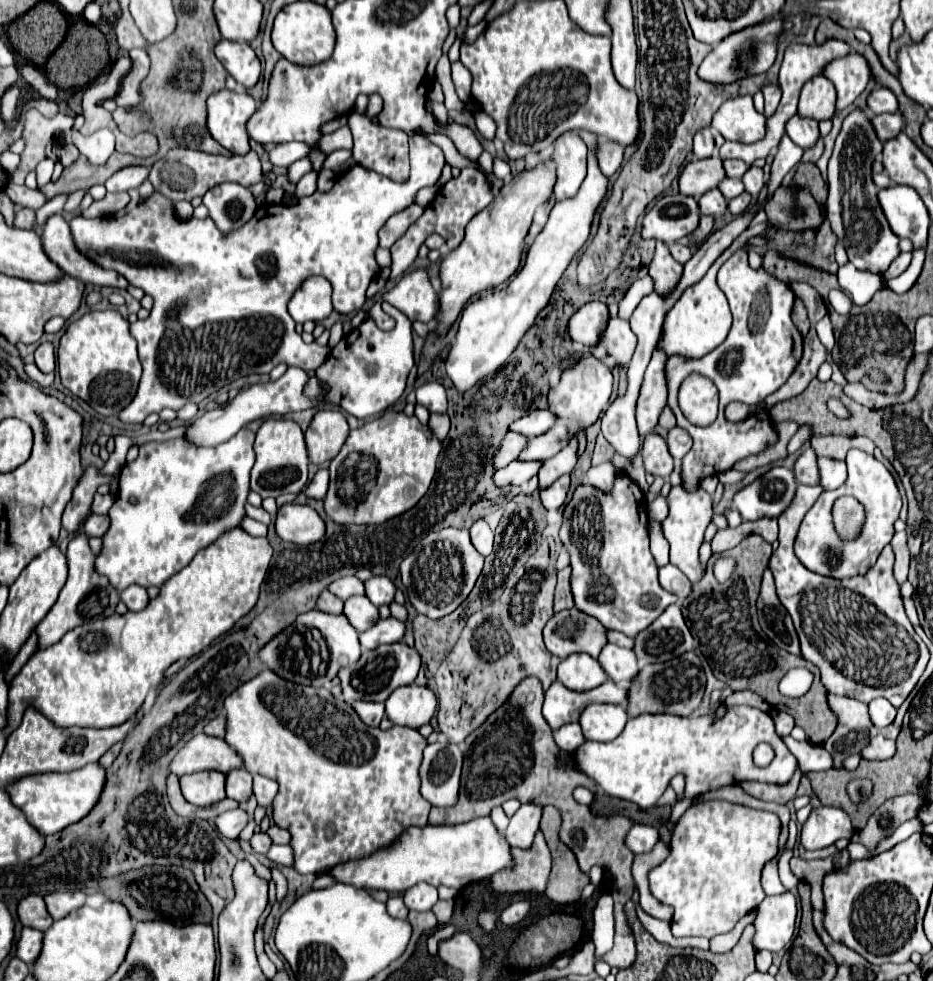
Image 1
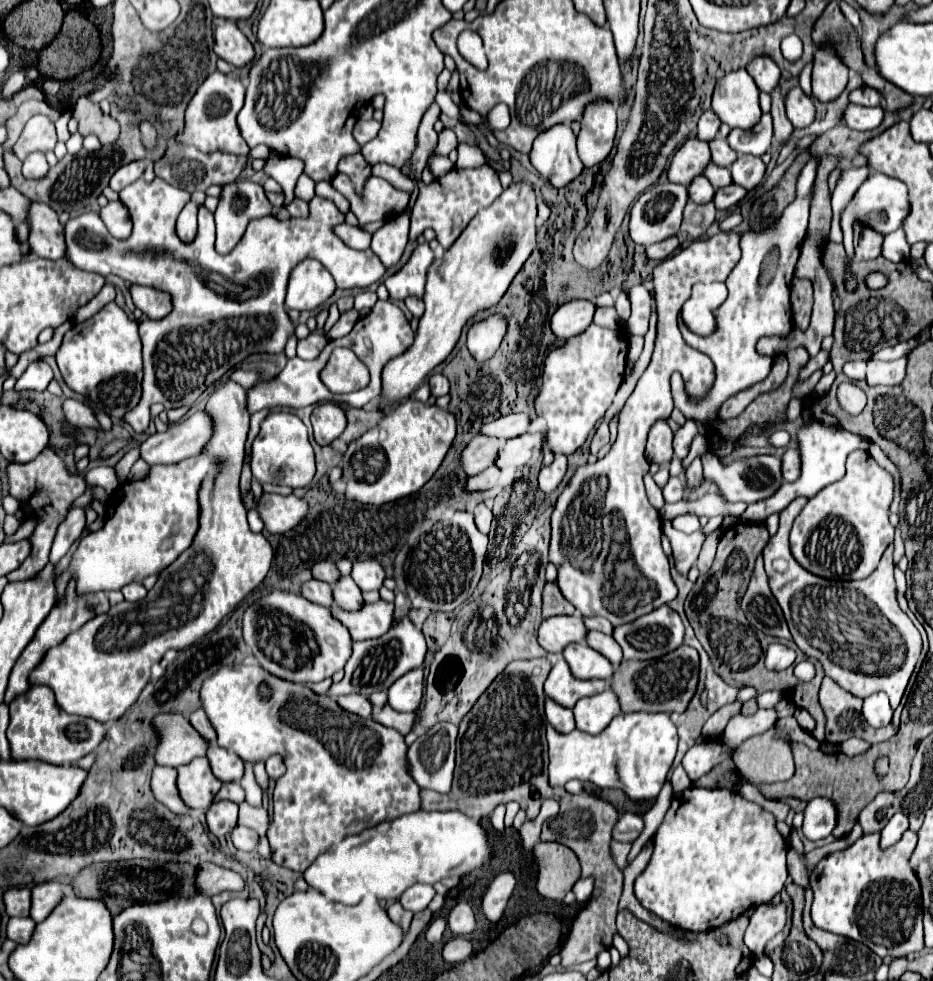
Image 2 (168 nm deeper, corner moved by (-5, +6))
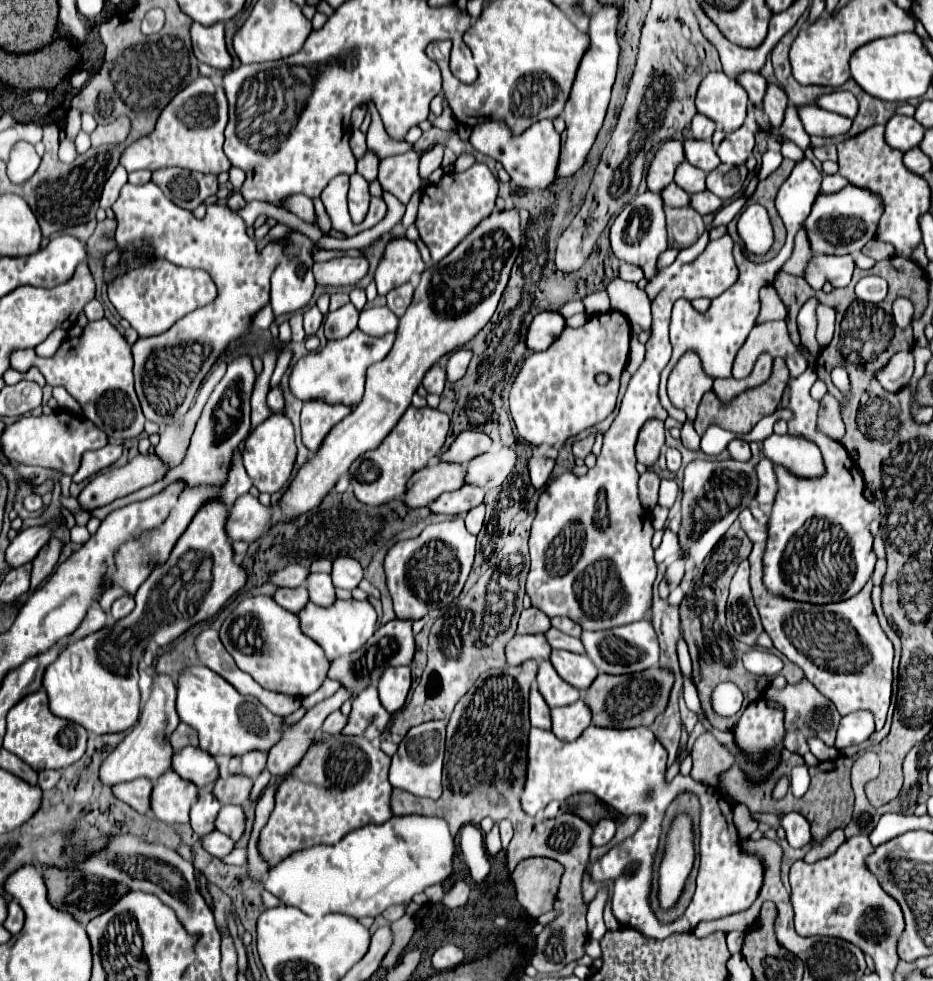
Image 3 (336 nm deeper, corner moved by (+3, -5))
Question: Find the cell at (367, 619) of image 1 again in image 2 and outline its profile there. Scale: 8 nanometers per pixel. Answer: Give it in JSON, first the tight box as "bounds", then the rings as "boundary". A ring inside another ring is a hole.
{"bounds":[332,576,364,610],"boundary":[[[340,576],[332,584],[332,596],[334,602],[344,610],[356,610],[364,602],[360,588],[356,588],[356,582],[350,576]]]}

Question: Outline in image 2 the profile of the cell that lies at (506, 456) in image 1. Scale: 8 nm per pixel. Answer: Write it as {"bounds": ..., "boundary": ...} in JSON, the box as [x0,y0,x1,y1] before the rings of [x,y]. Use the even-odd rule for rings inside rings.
{"bounds":[460,436,504,476],"boundary":[[[474,436],[466,448],[460,452],[460,468],[466,476],[480,474],[484,468],[492,466],[492,458],[504,446],[504,440],[488,440],[488,436]]]}

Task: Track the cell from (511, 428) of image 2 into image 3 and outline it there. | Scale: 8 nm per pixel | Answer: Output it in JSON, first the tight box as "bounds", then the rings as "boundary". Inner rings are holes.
{"bounds":[440,431,494,465],"boundary":[[[462,431],[454,439],[454,443],[450,445],[450,449],[440,455],[440,459],[442,461],[452,461],[452,463],[466,465],[474,457],[490,451],[492,443],[494,441],[486,433],[480,433],[480,431]]]}

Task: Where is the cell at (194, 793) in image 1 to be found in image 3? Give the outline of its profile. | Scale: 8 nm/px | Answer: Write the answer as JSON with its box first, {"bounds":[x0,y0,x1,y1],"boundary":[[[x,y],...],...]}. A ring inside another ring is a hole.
{"bounds":[152,771,200,823],"boundary":[[[166,771],[152,791],[152,813],[164,823],[188,823],[188,811],[196,803],[200,789],[186,779],[180,779],[176,771]]]}

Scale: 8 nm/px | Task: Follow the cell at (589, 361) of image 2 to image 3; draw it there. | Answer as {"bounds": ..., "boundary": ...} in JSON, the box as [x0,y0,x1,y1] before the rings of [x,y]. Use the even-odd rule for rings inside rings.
{"bounds":[510,311,628,447],"boundary":[[[610,311],[590,317],[580,329],[566,327],[546,351],[526,357],[510,391],[510,413],[518,435],[532,445],[546,443],[554,447],[604,421],[616,407],[620,373],[628,361],[628,343],[628,319],[618,311]],[[598,373],[608,373],[610,381],[598,385]]]}

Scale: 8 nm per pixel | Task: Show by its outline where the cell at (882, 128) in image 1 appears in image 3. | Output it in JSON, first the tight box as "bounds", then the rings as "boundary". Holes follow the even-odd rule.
{"bounds":[798,107,852,137],"boundary":[[[798,107],[802,125],[808,135],[820,135],[820,137],[836,137],[846,133],[852,127],[852,119],[840,117],[836,113],[824,111],[820,107]]]}

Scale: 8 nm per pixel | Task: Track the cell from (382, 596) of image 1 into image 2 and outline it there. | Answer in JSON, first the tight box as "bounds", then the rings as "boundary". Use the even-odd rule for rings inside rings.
{"bounds":[352,560,386,590],"boundary":[[[356,560],[352,564],[352,578],[360,590],[378,590],[386,572],[376,560]]]}

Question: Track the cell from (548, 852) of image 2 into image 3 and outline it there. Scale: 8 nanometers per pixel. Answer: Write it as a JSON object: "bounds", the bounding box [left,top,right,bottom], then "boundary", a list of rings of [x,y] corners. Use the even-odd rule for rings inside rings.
{"bounds":[512,857,564,917],"boundary":[[[546,857],[524,859],[516,865],[512,873],[516,897],[530,917],[540,917],[554,907],[562,873],[564,867]]]}

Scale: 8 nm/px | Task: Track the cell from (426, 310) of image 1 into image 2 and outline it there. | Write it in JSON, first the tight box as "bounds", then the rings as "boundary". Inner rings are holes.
{"bounds":[384,244,434,300],"boundary":[[[416,244],[410,260],[392,276],[388,276],[384,280],[390,298],[394,300],[404,300],[406,296],[420,296],[424,294],[424,280],[426,280],[426,272],[428,266],[434,260],[434,252],[430,250],[430,246],[424,244]]]}

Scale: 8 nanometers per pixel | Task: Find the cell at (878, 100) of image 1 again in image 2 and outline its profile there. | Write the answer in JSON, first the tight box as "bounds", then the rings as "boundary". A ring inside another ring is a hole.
{"bounds":[848,86,882,106],"boundary":[[[860,86],[860,88],[852,90],[848,98],[852,104],[860,104],[860,106],[880,106],[882,104],[880,92],[870,86]]]}

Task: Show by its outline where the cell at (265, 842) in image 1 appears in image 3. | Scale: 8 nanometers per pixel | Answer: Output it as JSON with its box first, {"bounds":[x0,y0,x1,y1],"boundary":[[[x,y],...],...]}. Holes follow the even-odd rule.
{"bounds":[202,831,236,859],"boundary":[[[212,831],[210,835],[202,837],[202,845],[204,845],[204,849],[206,849],[210,855],[214,855],[214,857],[218,857],[218,859],[224,859],[226,855],[232,853],[236,841],[234,841],[232,837],[228,837],[228,835],[220,833],[220,831]]]}

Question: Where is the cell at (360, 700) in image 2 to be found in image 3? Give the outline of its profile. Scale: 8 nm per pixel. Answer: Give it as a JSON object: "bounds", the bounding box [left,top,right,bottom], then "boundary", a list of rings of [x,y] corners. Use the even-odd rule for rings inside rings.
{"bounds":[322,709,348,735],"boundary":[[[338,709],[338,711],[334,711],[332,715],[328,715],[328,719],[326,719],[324,725],[322,725],[322,731],[324,731],[324,733],[330,733],[330,735],[336,735],[336,733],[342,731],[344,723],[348,723],[348,715],[344,715],[344,713]]]}

